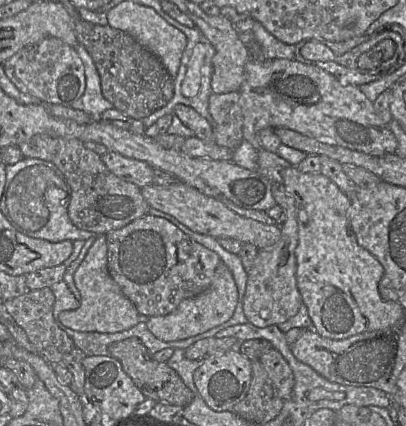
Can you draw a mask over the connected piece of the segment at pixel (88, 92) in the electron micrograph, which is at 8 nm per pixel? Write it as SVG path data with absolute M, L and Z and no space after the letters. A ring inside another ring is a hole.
M78 44L76 51L84 64L86 88L71 107L88 113L93 120L99 120L104 111L114 107L102 94L99 74L85 47Z

